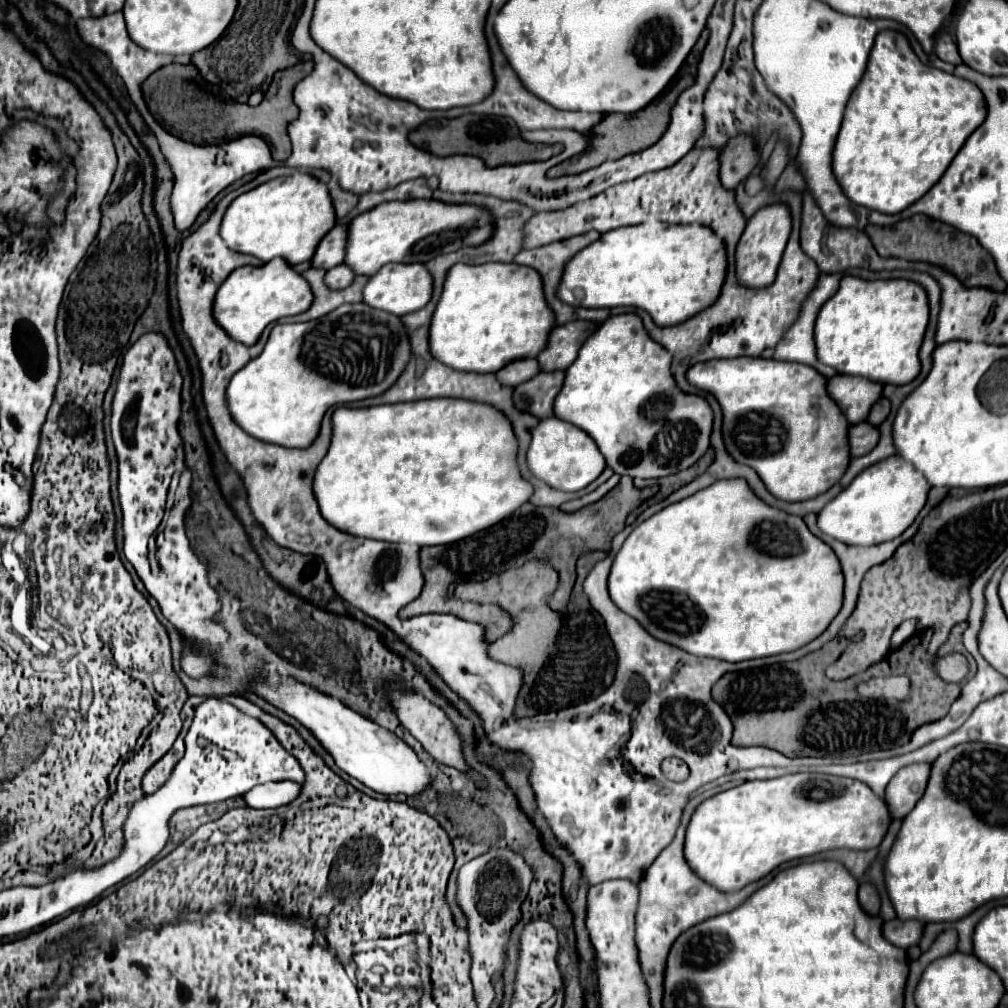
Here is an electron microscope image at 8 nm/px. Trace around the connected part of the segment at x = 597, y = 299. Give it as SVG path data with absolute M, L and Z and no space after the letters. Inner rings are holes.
M645 222L605 232L597 242L575 254L575 258L567 262L559 286L559 298L571 306L583 308L635 306L647 310L651 318L657 322L657 326L673 326L709 308L715 302L715 298L719 298L725 276L727 276L727 248L723 238L715 234L709 226Z

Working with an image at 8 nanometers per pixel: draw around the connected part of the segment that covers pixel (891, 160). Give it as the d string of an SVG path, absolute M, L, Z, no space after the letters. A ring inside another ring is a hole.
M883 30L875 38L867 70L845 108L833 150L837 182L855 204L897 214L937 184L985 116L983 92L973 82L925 66L903 34Z

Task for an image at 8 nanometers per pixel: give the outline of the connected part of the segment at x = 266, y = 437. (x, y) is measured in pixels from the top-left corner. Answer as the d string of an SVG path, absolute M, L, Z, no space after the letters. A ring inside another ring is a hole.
M365 302L343 304L327 316L303 324L277 324L261 356L241 368L227 388L229 410L235 422L263 442L289 448L307 448L319 434L325 412L343 402L379 396L389 390L411 360L411 338L399 316L367 306Z

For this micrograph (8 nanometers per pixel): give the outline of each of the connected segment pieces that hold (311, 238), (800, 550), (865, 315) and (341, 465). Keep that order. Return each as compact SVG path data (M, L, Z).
M295 172L269 180L233 200L221 224L221 238L229 248L253 254L261 262L281 256L291 264L301 264L315 254L321 238L335 226L335 220L329 188L311 174Z
M745 478L717 480L715 484L699 490L697 494L683 498L681 502L675 502L663 508L661 512L653 514L627 536L623 548L615 556L615 562L609 574L609 594L623 612L637 618L643 624L643 628L657 640L679 646L685 652L695 656L707 656L707 658L717 658L725 662L743 662L743 660L793 652L809 644L817 636L821 636L843 606L843 570L833 548L827 546L823 540L819 540L815 534L811 534L803 518L765 504L761 498L755 496L755 492L749 488Z
M845 276L839 292L825 302L815 324L817 358L833 366L839 374L865 376L883 384L909 384L919 372L919 348L929 324L929 300L921 284L911 280L863 280L857 276Z
M427 398L369 408L337 408L327 456L315 474L315 492L327 522L361 538L419 546L451 544L481 532L529 502L533 484L521 476L511 420L491 404L463 398Z

